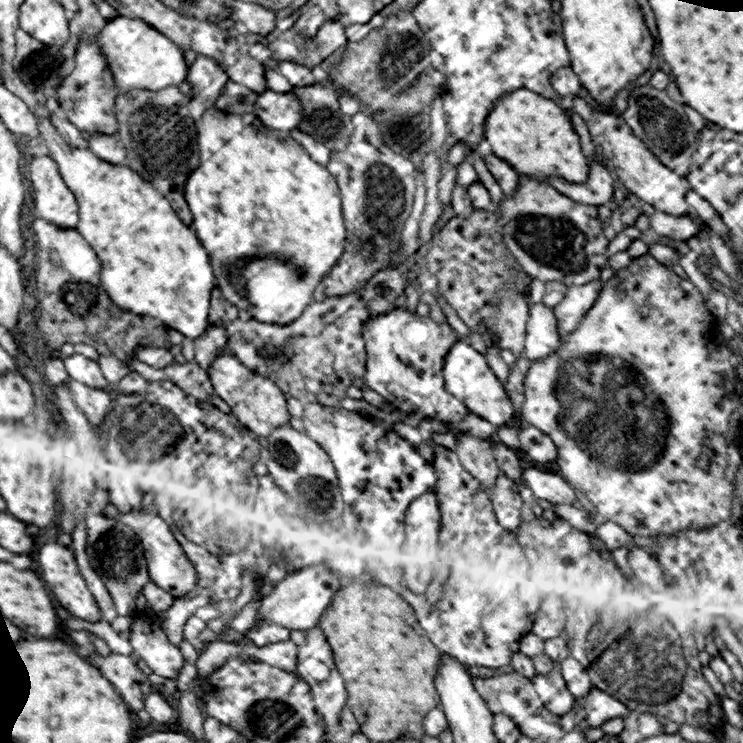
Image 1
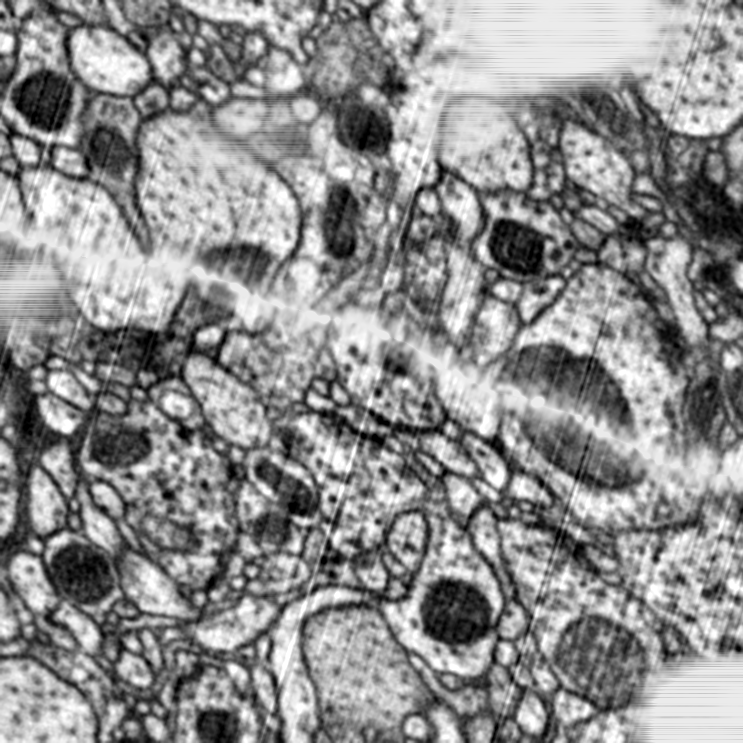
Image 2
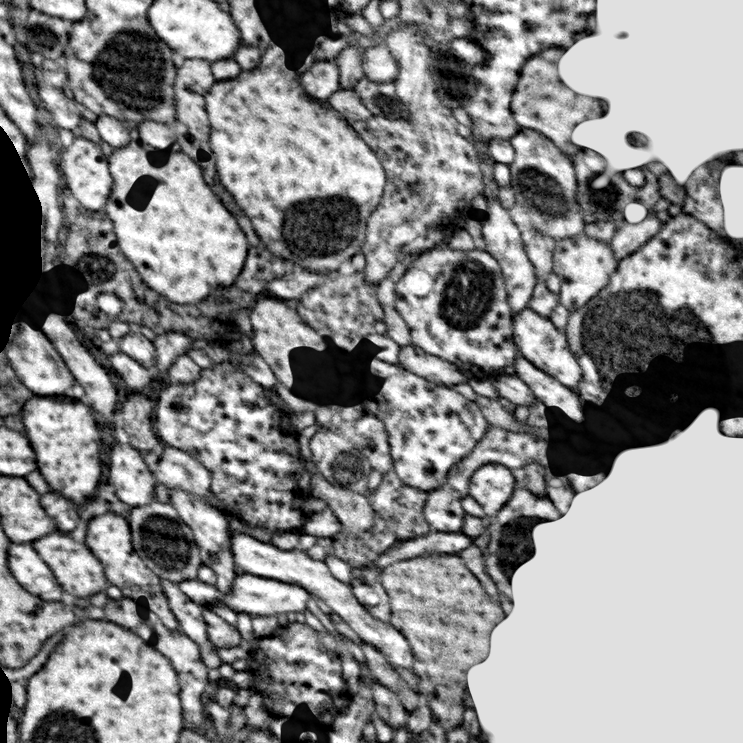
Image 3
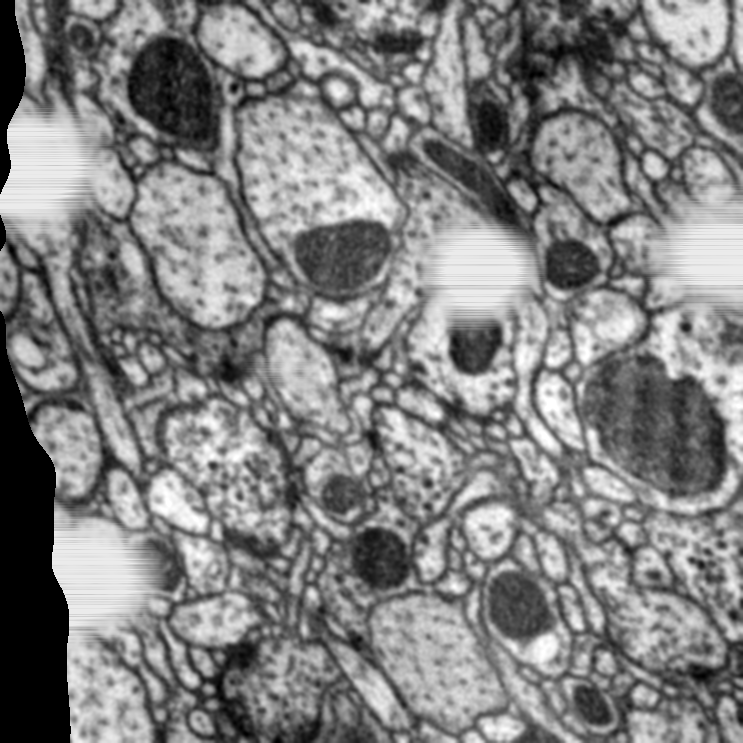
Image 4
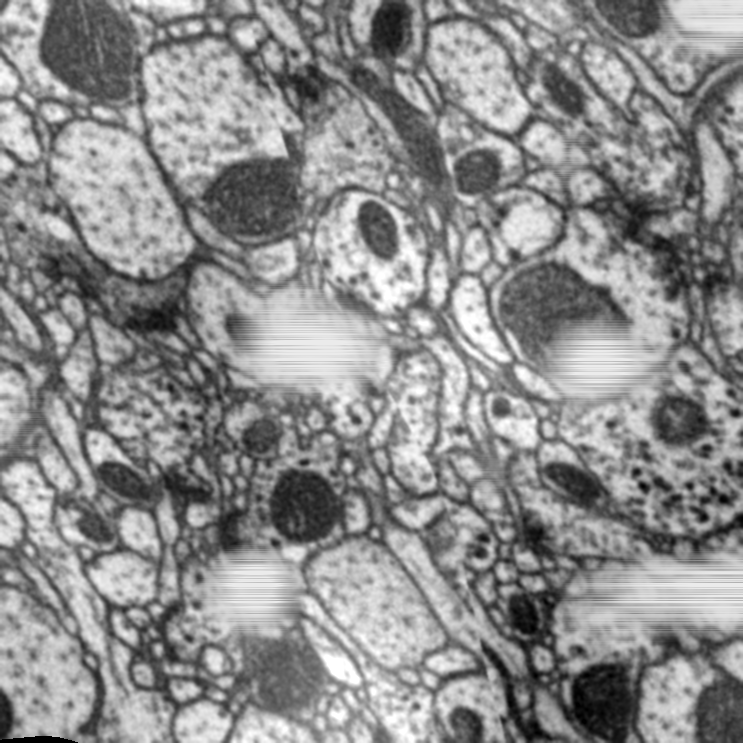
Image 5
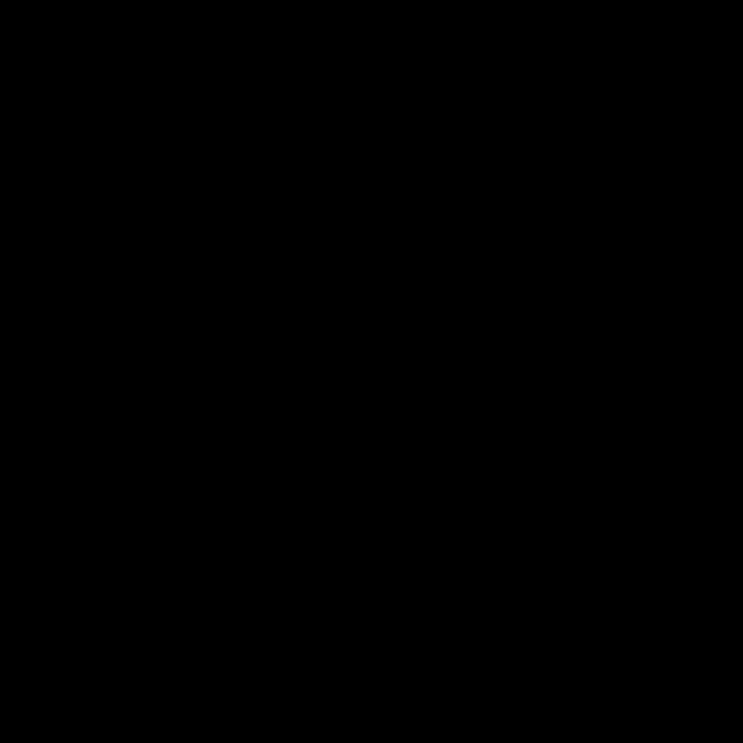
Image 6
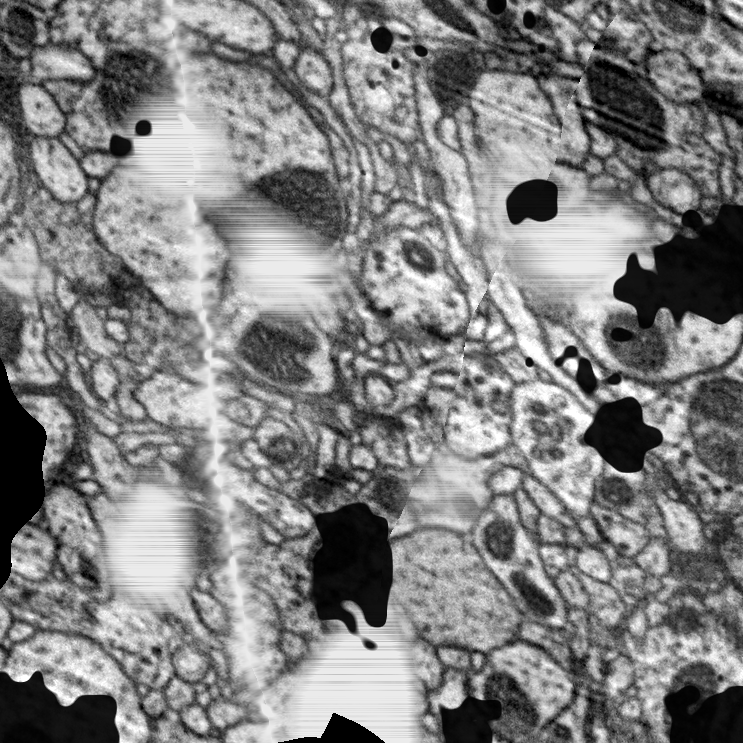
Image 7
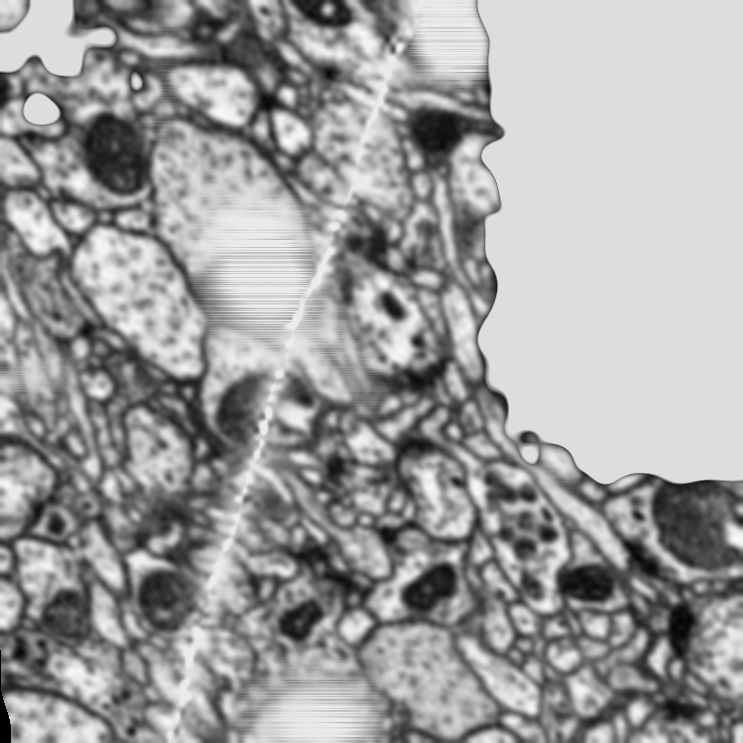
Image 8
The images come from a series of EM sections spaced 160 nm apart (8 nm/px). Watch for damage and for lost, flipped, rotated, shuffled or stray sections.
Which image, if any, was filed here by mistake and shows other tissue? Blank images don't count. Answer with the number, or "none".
none

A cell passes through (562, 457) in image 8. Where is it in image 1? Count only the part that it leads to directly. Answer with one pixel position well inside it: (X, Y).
(467, 376)

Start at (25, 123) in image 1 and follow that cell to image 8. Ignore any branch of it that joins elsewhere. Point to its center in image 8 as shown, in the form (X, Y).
(16, 168)

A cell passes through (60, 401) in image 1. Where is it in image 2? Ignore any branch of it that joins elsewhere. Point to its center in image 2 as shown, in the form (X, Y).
(96, 525)

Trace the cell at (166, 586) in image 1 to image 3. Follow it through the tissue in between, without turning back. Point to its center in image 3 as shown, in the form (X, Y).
(295, 567)

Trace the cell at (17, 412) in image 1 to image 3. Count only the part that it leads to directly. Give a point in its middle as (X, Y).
(37, 360)

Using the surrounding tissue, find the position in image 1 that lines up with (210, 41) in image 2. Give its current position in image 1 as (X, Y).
(261, 35)

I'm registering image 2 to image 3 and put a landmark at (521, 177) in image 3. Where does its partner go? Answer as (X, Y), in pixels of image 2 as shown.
(440, 226)

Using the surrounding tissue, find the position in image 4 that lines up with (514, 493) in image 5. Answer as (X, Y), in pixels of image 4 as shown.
(598, 591)

